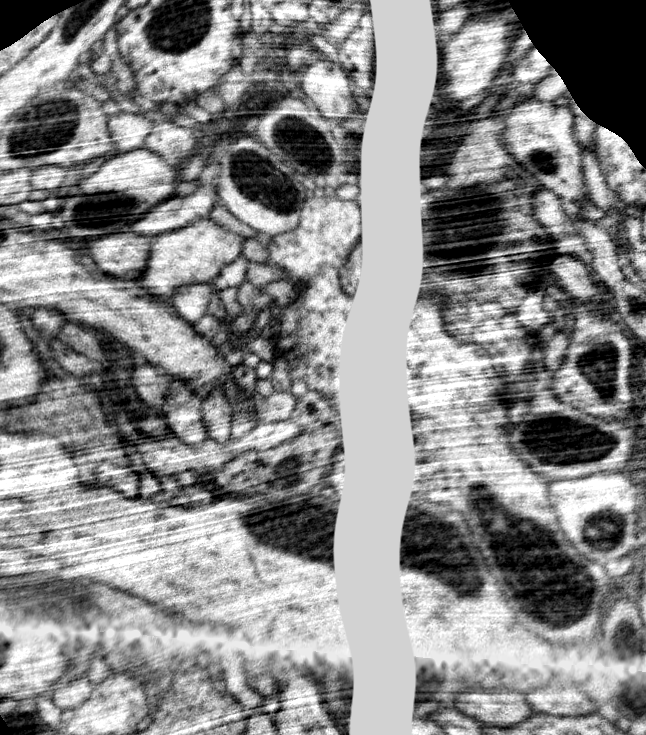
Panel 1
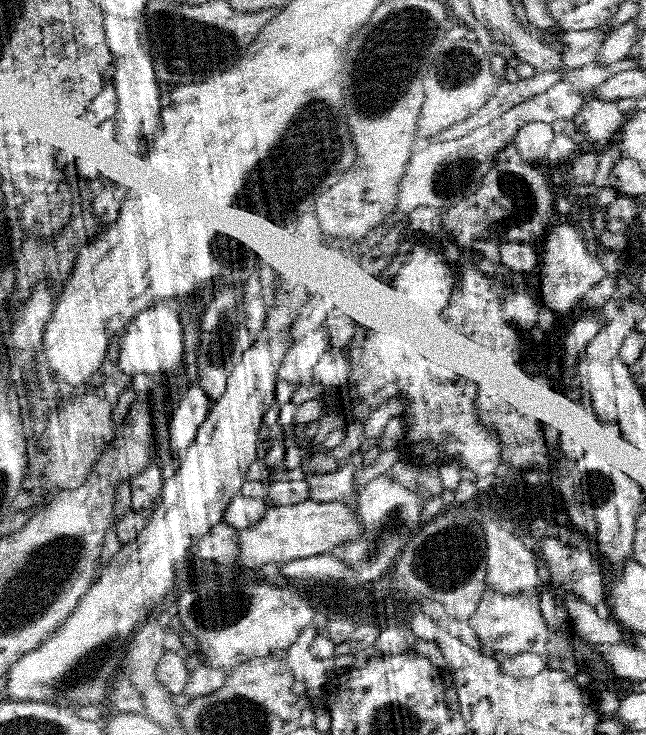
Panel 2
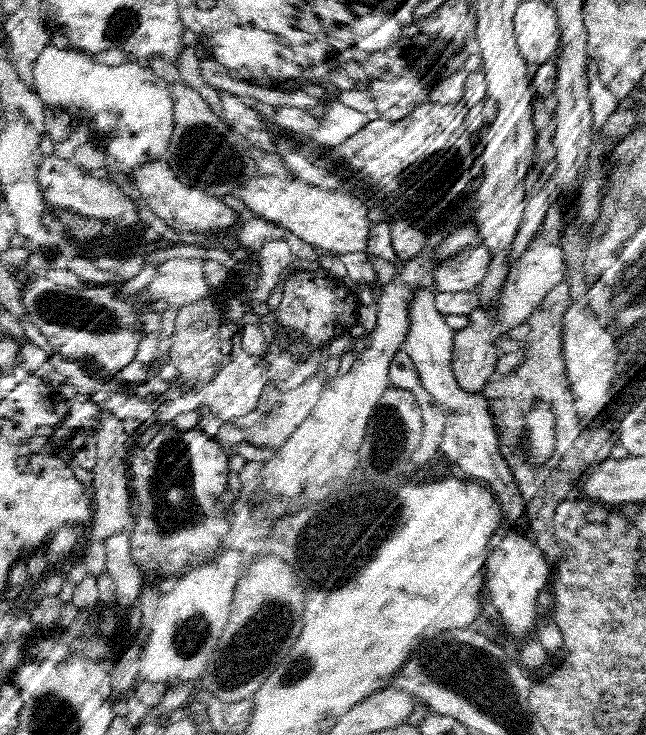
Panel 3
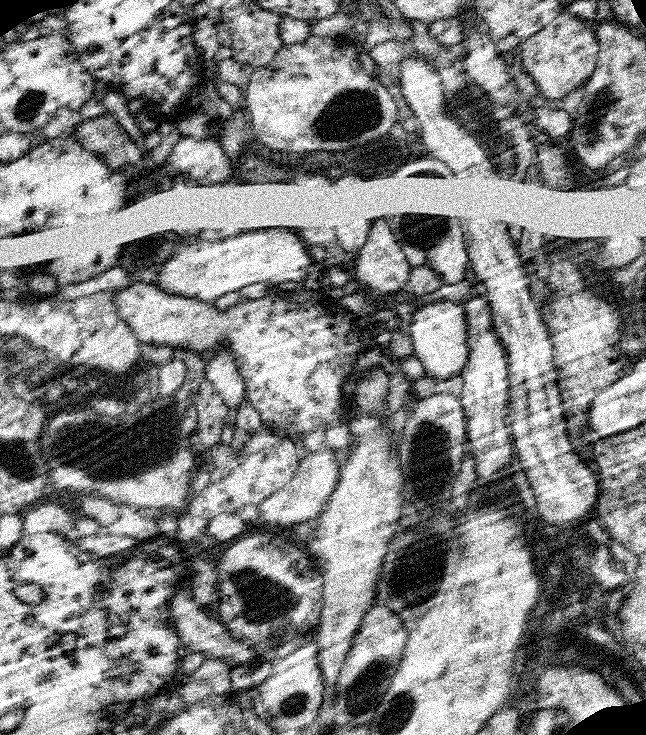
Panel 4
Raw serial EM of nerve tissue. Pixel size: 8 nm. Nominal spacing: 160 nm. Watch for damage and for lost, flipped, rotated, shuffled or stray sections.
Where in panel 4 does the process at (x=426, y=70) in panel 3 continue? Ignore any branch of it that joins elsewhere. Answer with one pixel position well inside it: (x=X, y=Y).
(x=255, y=36)

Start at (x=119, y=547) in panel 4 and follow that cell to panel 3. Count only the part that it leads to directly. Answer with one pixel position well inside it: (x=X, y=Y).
(x=109, y=402)

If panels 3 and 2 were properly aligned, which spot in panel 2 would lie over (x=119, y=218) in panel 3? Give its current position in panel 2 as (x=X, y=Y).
(x=533, y=517)

